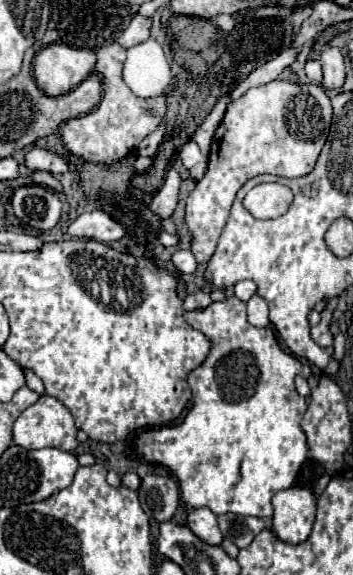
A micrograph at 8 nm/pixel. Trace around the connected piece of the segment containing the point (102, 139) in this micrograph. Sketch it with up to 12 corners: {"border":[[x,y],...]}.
{"border":[[99,48],[97,108],[61,124],[63,146],[117,162],[163,120],[167,94],[123,82],[125,48]]}

